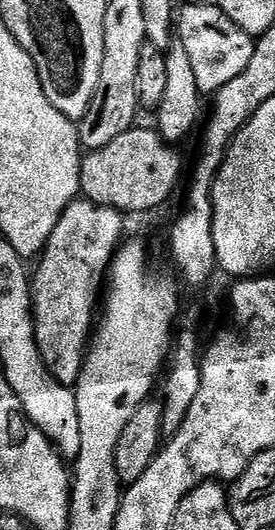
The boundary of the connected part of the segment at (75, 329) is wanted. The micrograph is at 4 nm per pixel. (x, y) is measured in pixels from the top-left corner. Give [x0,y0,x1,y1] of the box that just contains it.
[32,199,126,386]

